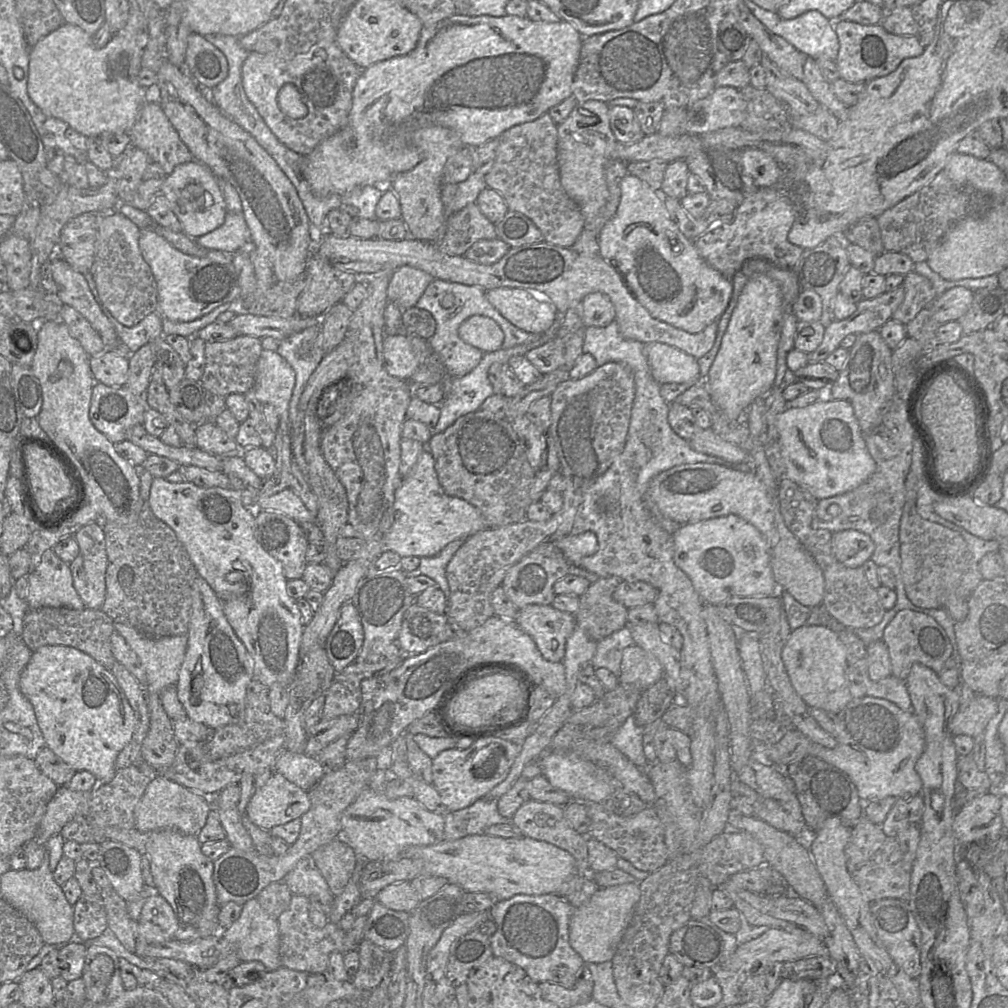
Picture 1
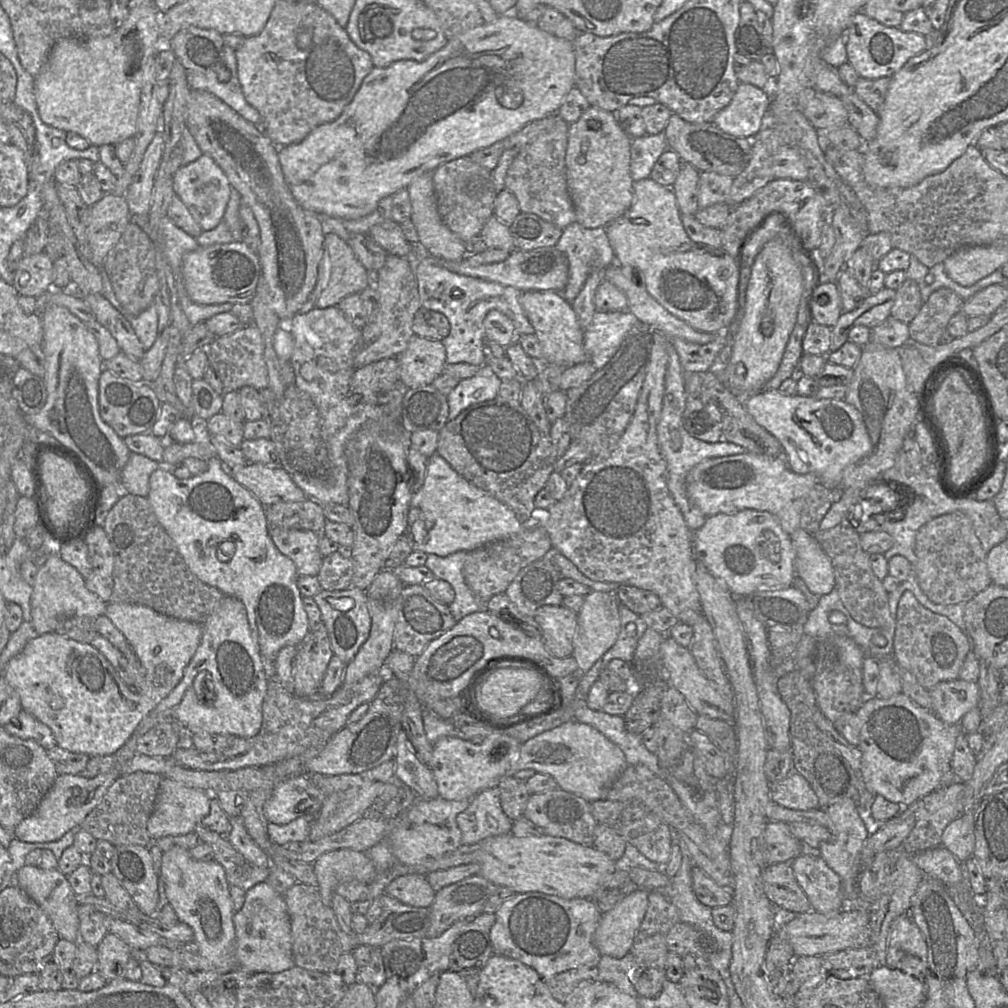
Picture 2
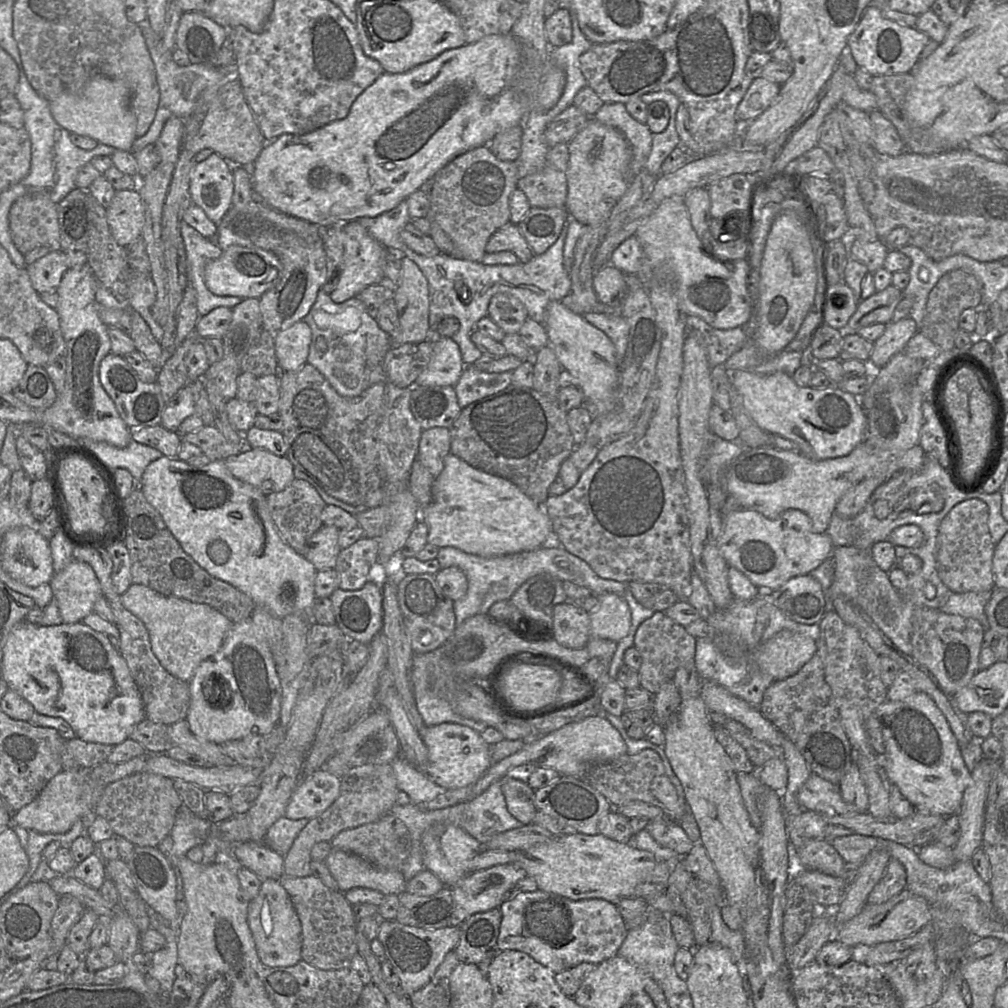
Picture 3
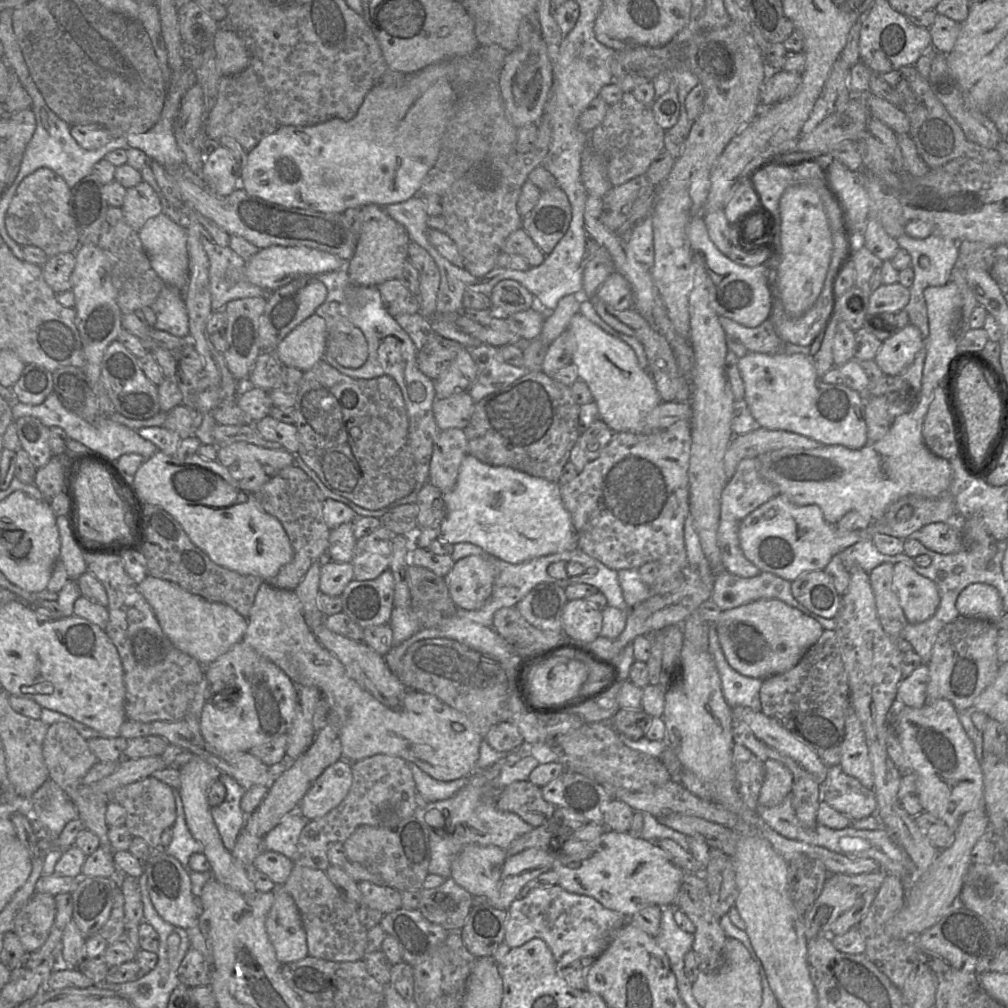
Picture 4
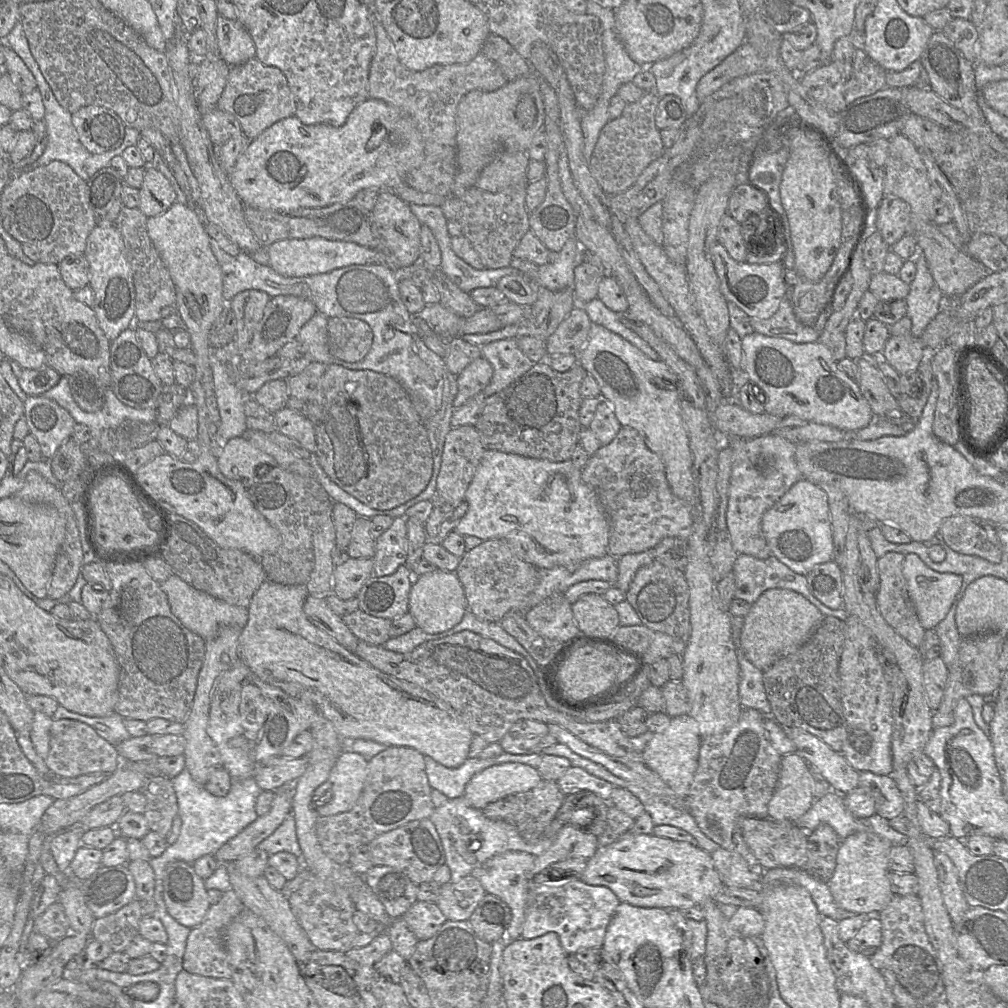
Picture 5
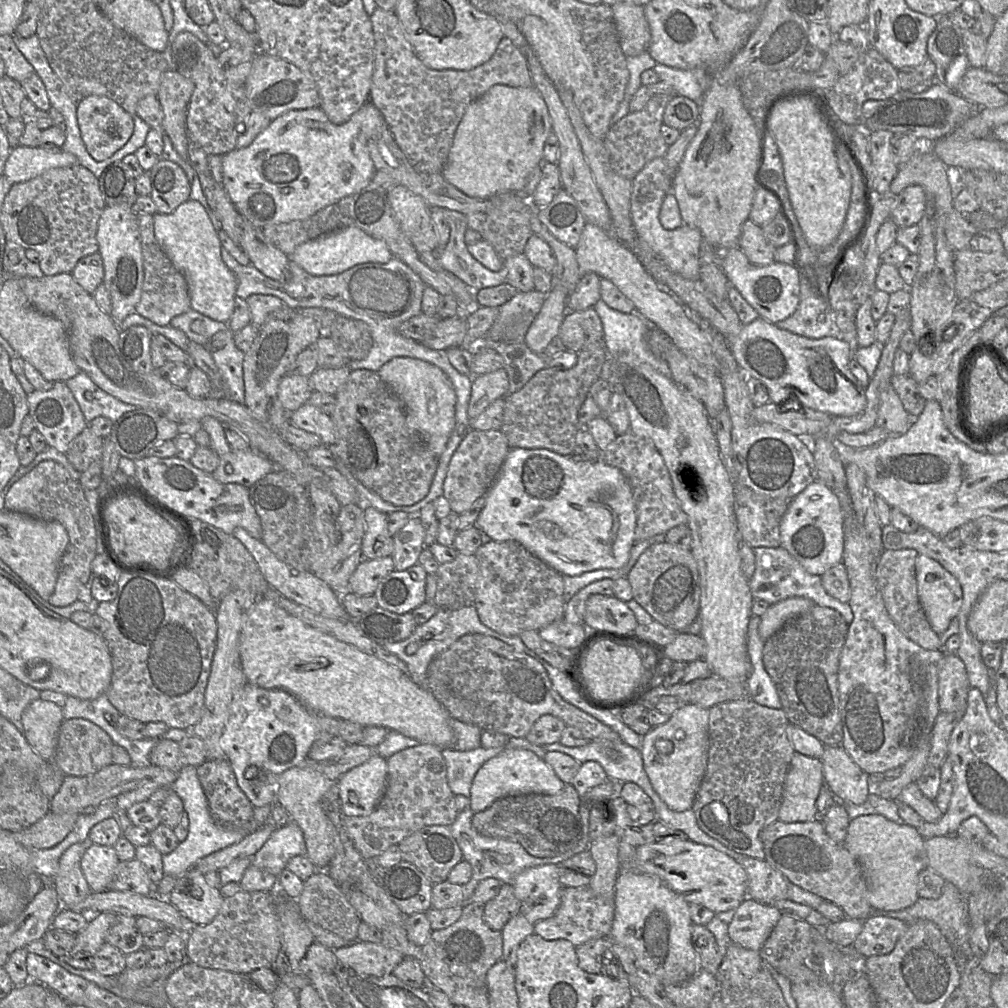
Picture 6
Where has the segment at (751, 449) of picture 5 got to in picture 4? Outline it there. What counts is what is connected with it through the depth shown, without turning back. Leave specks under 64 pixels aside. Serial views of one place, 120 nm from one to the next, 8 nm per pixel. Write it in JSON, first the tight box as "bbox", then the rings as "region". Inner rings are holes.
{"bbox":[718,457,778,578],"region":[[[758,457],[743,459],[738,464],[733,477],[728,480],[721,496],[718,544],[722,554],[723,567],[730,573],[743,578],[751,578],[761,572],[745,557],[740,547],[739,528],[746,516],[777,494],[778,489],[776,486],[761,476]]]}

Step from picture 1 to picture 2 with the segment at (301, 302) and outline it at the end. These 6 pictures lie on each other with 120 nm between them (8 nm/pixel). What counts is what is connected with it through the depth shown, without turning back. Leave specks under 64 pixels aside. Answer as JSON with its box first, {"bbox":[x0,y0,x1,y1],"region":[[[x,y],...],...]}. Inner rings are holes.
{"bbox":[298,233,373,313],"region":[[[336,233],[324,234],[323,255],[318,268],[316,287],[309,300],[298,313],[304,313],[312,308],[326,308],[337,306],[346,296],[358,293],[372,284],[373,274],[357,259],[346,240]]]}

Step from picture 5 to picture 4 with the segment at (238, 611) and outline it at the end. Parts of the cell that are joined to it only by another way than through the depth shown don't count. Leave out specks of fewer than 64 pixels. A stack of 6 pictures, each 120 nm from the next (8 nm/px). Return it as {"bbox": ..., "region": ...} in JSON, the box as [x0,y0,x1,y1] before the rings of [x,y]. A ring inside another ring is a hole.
{"bbox":[137,575,247,666],"region":[[[150,575],[137,585],[137,589],[151,606],[172,644],[203,666],[207,666],[243,640],[247,619],[226,604],[208,601],[187,592],[176,583]]]}

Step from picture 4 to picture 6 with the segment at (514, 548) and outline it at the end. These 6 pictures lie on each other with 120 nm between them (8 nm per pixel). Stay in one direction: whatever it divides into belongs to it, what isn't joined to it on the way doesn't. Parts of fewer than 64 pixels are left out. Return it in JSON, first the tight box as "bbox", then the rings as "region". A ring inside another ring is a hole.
{"bbox":[476,449,636,576],"region":[[[511,449],[484,496],[485,505],[476,526],[492,541],[515,541],[563,576],[577,576],[600,569],[625,568],[635,545],[636,508],[624,474],[602,460],[587,461],[547,449]]]}

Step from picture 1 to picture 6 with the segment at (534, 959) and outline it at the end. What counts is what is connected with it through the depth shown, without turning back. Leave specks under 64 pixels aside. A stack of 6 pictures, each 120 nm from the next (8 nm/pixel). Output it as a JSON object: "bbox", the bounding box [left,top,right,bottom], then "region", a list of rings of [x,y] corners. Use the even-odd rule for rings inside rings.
{"bbox":[534,886,614,947],"region":[[[590,886],[563,887],[554,915],[534,923],[534,933],[546,940],[566,939],[575,947],[596,938],[608,937],[614,913],[614,901],[597,895]]]}

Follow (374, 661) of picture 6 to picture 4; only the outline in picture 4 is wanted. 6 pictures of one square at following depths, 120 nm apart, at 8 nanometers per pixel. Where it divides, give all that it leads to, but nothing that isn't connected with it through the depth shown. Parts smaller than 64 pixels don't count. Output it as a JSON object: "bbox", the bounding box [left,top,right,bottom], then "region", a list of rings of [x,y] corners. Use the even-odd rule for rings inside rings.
{"bbox":[243,581,483,781],"region":[[[263,581],[256,593],[247,618],[243,641],[258,654],[278,666],[297,685],[314,686],[326,699],[329,710],[340,718],[342,759],[355,763],[365,758],[385,754],[415,764],[429,776],[440,781],[452,781],[476,771],[480,743],[483,737],[472,722],[461,712],[434,695],[407,689],[399,708],[388,708],[351,679],[342,663],[316,638],[304,620],[302,604],[294,590],[277,588]]]}

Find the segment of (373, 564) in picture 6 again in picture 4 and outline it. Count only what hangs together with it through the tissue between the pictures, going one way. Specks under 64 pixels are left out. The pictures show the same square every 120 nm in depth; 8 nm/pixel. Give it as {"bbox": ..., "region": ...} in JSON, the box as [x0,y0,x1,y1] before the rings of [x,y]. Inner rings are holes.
{"bbox":[320,559,353,597],"region":[[[327,559],[323,561],[320,570],[320,593],[339,597],[353,580],[353,566],[350,562],[339,563]]]}

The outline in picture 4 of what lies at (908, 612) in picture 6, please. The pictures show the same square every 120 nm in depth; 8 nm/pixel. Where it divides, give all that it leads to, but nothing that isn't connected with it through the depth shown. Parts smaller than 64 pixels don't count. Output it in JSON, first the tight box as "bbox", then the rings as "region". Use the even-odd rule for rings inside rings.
{"bbox":[870,562,909,638],"region":[[[891,562],[876,566],[870,573],[870,583],[881,626],[892,638],[900,638],[909,622],[893,586],[893,568]]]}

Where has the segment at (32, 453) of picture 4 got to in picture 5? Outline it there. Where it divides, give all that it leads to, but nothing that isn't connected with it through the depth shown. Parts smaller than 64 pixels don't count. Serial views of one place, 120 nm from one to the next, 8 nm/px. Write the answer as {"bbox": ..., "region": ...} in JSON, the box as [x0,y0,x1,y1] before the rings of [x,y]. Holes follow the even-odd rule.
{"bbox":[24,395,78,459],"region":[[[43,395],[28,397],[24,402],[24,418],[45,459],[53,457],[78,425],[66,409]]]}

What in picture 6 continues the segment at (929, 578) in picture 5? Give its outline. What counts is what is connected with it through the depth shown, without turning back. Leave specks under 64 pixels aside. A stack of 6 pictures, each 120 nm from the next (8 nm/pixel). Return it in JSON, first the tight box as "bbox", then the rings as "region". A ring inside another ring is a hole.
{"bbox":[915,555,962,636],"region":[[[925,555],[916,557],[915,569],[920,604],[932,630],[939,636],[961,608],[962,587],[941,564]]]}

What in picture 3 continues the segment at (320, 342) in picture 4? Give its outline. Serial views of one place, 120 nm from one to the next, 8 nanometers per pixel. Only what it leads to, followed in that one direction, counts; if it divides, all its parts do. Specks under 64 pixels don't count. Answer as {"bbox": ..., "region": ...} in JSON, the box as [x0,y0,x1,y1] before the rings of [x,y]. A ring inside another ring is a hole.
{"bbox":[274,321,312,371],"region":[[[298,321],[274,335],[274,350],[278,367],[282,371],[296,371],[307,363],[312,342],[310,327]]]}

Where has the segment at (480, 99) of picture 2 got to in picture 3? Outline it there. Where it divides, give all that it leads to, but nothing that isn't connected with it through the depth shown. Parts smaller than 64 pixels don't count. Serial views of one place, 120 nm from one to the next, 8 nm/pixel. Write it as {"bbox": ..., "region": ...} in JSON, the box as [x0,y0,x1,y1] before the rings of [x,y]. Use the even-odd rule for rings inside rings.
{"bbox":[251,35,565,228],"region":[[[513,35],[485,36],[477,42],[446,50],[406,72],[384,72],[358,96],[343,119],[305,134],[282,134],[268,141],[251,167],[253,192],[273,209],[321,228],[376,217],[420,190],[457,156],[487,146],[503,130],[522,125],[532,111],[553,107],[565,83],[564,71],[551,61],[543,72],[521,77],[521,49]]]}

